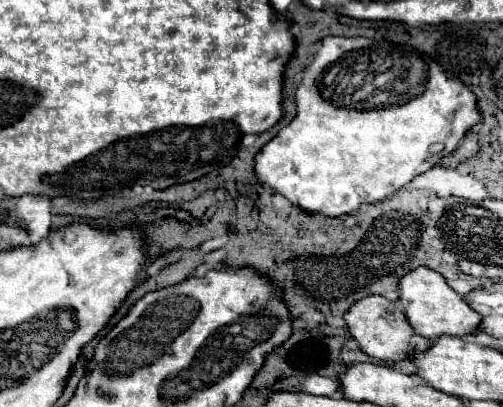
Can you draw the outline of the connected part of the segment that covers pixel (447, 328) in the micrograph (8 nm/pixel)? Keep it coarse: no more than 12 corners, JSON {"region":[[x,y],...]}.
{"region":[[427,267],[401,281],[401,307],[427,337],[465,337],[481,317]]}

